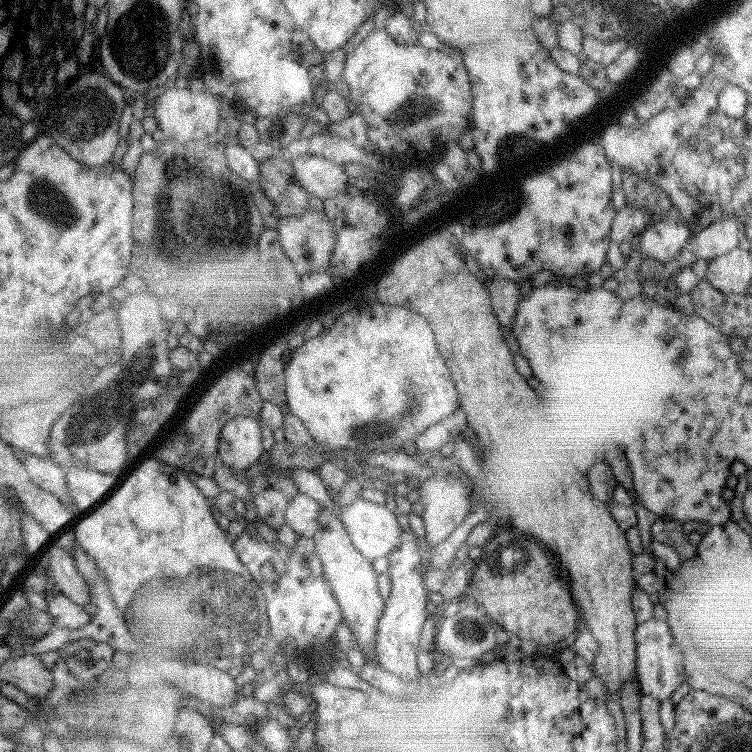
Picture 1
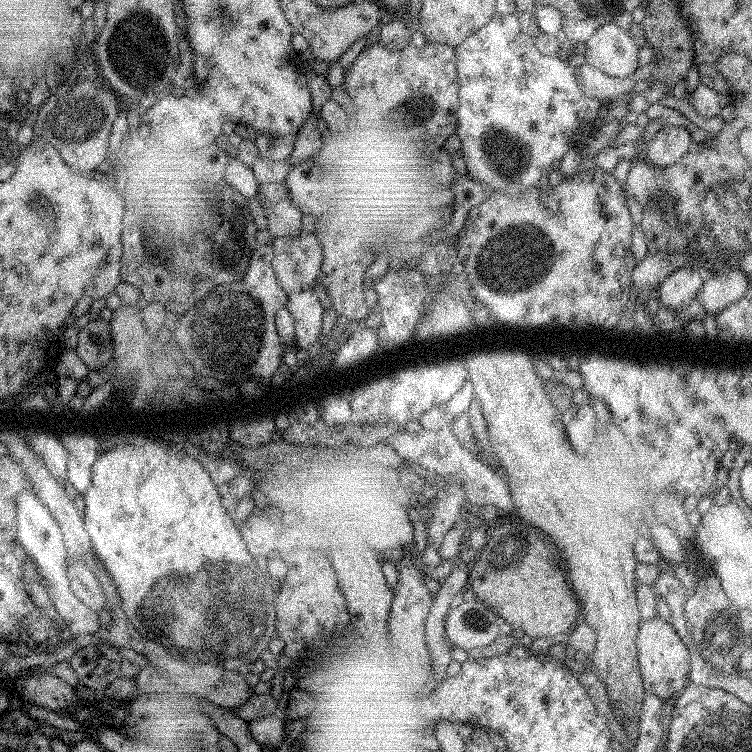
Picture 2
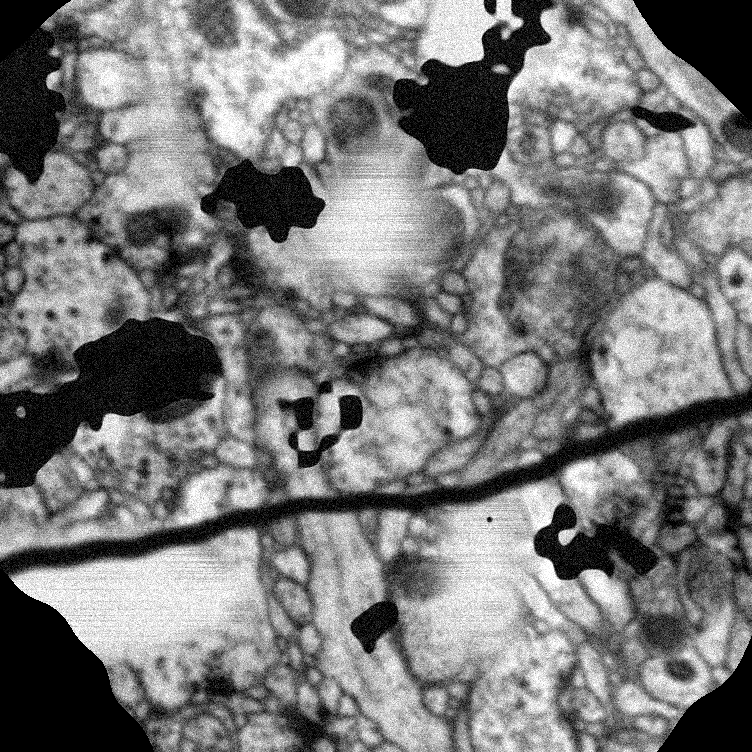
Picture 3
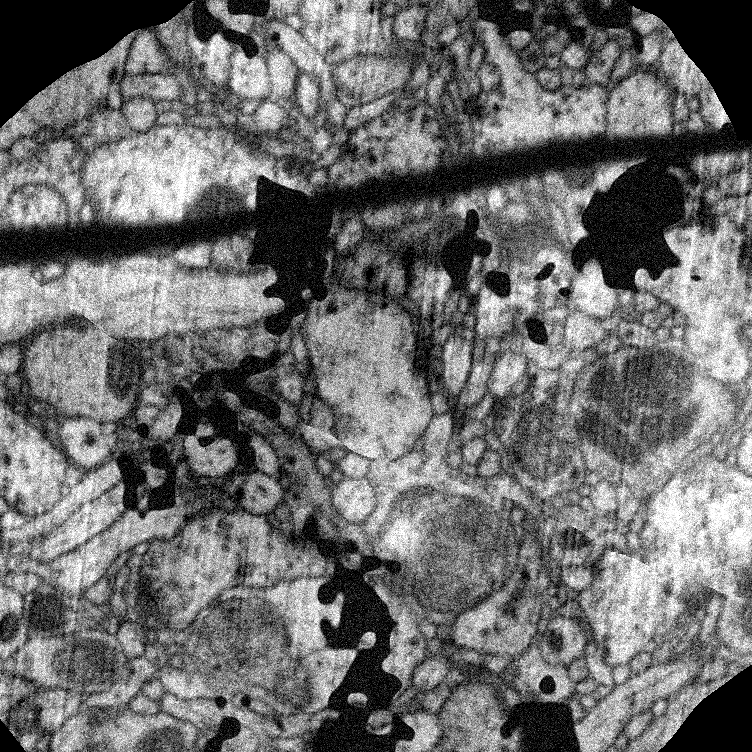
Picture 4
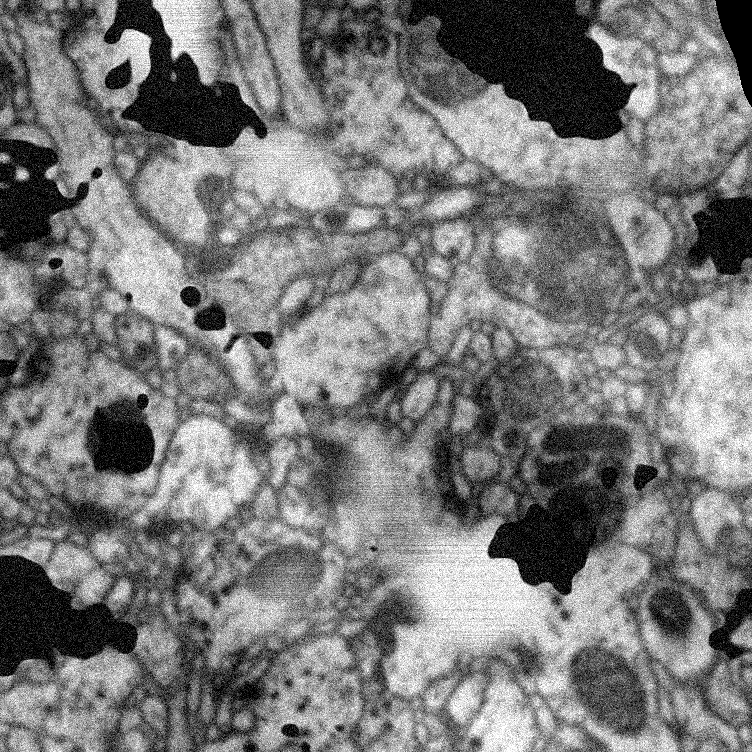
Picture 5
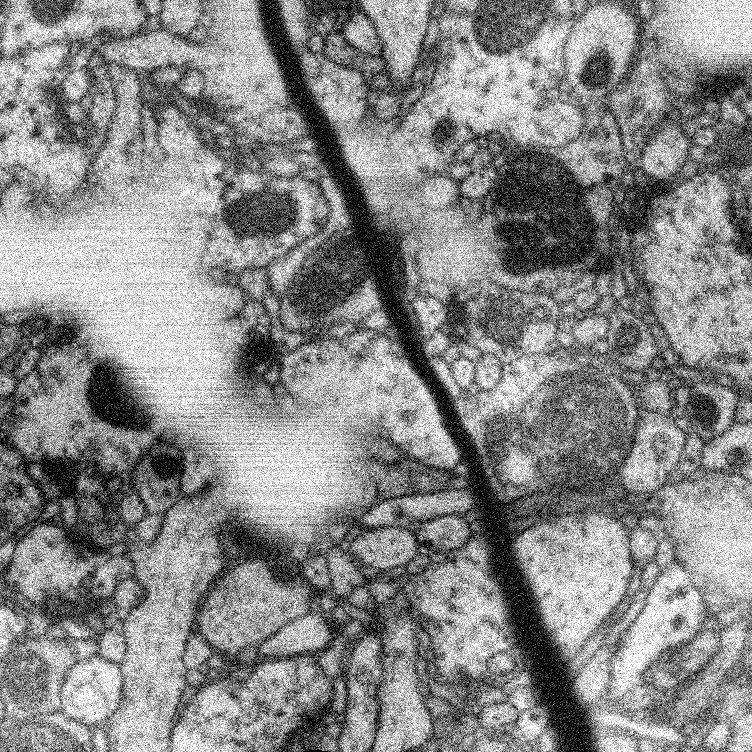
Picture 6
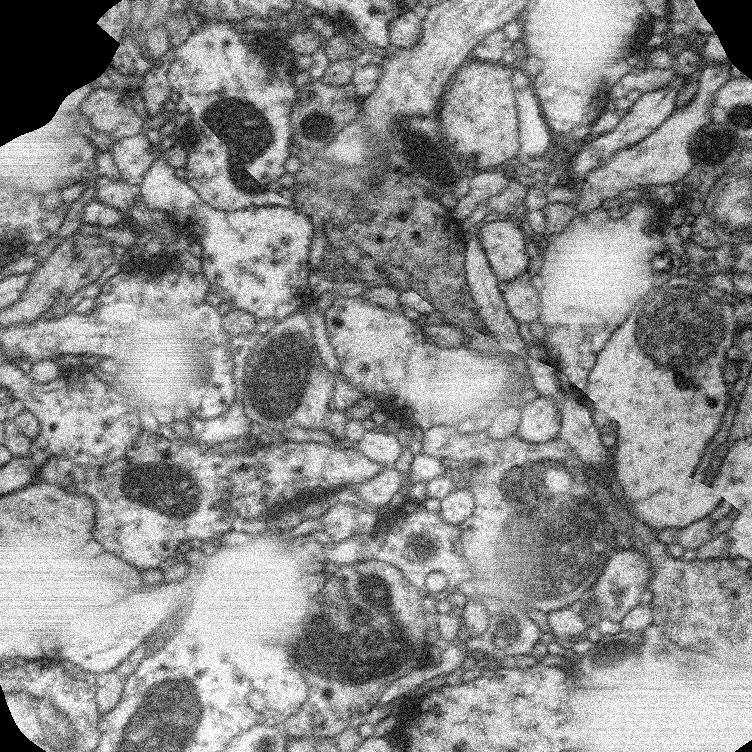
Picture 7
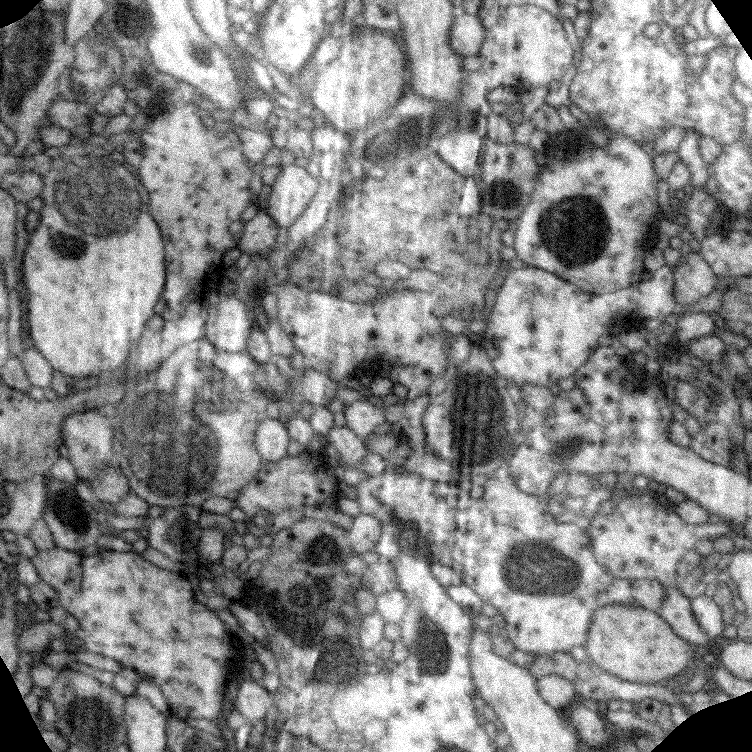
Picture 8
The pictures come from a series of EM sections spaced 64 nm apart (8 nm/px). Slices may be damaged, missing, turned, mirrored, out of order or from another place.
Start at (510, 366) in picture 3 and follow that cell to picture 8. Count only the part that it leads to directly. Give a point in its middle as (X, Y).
(228, 327)

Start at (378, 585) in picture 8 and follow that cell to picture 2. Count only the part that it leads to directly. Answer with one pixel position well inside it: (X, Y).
(284, 220)

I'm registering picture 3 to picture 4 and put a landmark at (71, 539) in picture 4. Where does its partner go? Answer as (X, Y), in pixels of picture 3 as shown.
(590, 614)

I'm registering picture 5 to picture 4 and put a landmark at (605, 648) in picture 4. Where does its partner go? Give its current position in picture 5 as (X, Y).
(741, 284)

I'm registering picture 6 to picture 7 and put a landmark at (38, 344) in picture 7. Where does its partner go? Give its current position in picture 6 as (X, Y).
(167, 97)

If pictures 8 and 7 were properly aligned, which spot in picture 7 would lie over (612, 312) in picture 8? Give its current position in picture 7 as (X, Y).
(199, 219)

